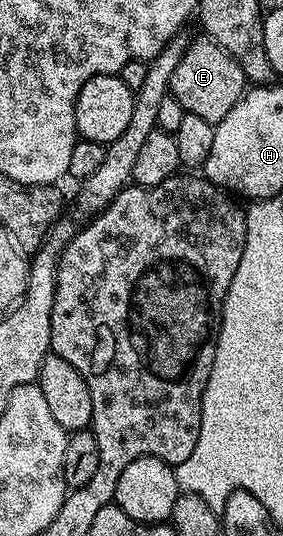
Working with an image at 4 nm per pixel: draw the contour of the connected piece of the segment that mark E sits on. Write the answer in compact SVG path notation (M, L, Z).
M199 36L196 42L188 45L181 56L181 64L173 71L171 77L170 97L175 98L184 112L193 116L201 116L201 120L209 120L212 124L225 120L229 116L229 108L241 100L249 83L245 72L241 72L241 64L229 56L206 36Z

